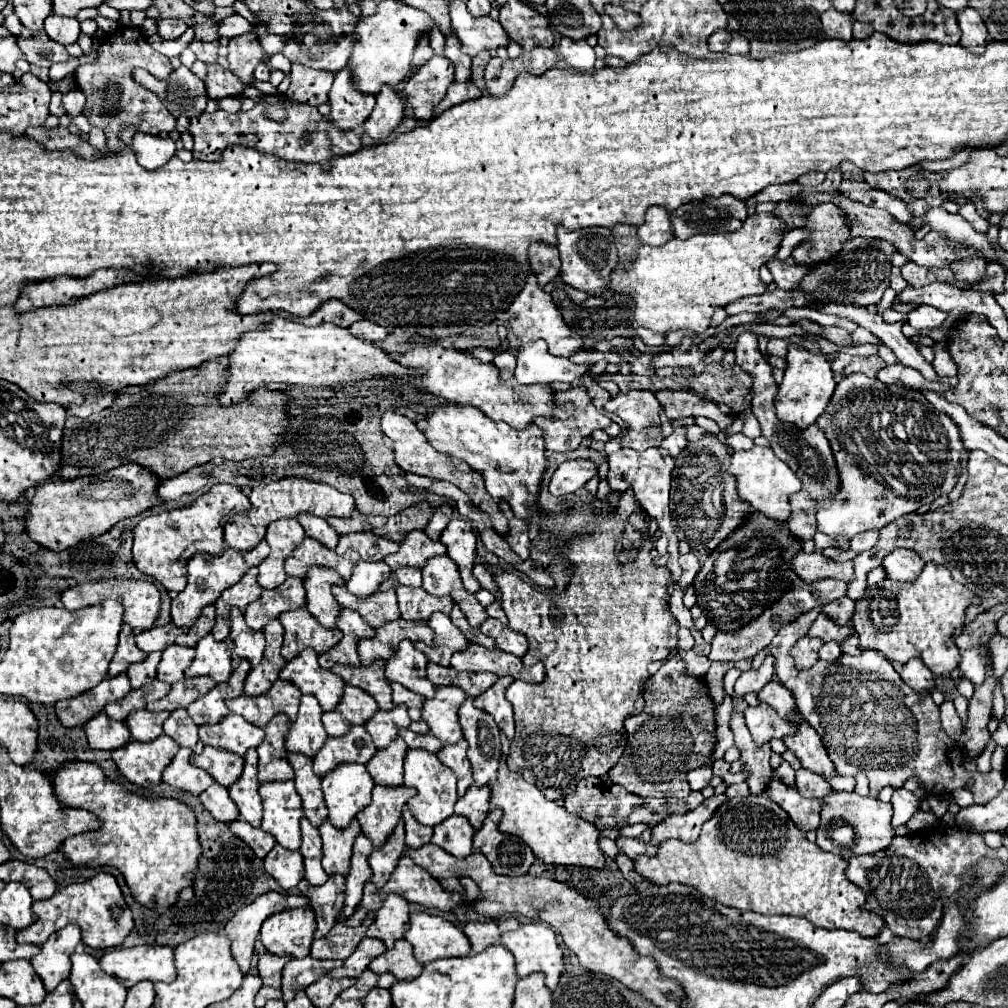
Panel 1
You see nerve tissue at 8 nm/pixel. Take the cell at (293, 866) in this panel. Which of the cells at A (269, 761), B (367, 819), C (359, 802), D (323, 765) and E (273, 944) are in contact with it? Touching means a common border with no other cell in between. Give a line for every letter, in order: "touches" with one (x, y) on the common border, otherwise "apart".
A: apart
B: apart
C: apart
D: apart
E: apart

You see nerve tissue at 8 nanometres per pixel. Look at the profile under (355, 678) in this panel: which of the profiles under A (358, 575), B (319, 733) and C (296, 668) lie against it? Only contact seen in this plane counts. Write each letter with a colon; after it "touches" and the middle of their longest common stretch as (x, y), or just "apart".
A: apart
B: apart
C: touches (338, 676)

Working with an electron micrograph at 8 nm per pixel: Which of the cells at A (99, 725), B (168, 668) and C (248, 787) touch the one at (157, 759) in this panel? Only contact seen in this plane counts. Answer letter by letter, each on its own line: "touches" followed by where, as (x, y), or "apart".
A: touches (121, 746)
B: apart
C: apart

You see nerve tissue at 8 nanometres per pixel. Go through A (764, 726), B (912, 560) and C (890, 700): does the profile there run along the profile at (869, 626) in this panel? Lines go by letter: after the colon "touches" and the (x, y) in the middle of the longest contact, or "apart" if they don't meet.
A: apart
B: touches (906, 581)
C: touches (879, 651)

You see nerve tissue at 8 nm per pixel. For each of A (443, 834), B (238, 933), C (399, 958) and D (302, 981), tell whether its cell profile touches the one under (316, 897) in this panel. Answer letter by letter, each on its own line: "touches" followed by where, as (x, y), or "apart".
A: apart
B: touches (308, 898)
C: apart
D: apart

